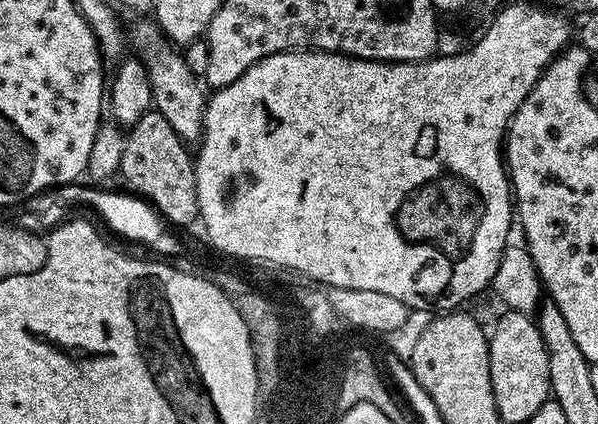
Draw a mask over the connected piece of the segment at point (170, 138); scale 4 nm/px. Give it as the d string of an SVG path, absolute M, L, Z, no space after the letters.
M149 111L138 119L127 130L124 138L124 150L118 170L119 176L133 194L137 194L149 202L165 222L173 221L176 225L188 225L197 220L198 191L196 190L196 167L193 154L188 153L189 146L162 119L162 115Z

